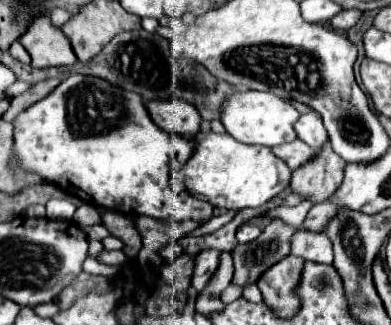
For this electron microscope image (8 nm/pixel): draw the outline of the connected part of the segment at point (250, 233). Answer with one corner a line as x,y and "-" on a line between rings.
243,224
243,226
237,230
237,242
239,242
239,244
251,242
251,240
255,240
259,234
261,234
261,228
259,228
259,226
255,226
255,224

